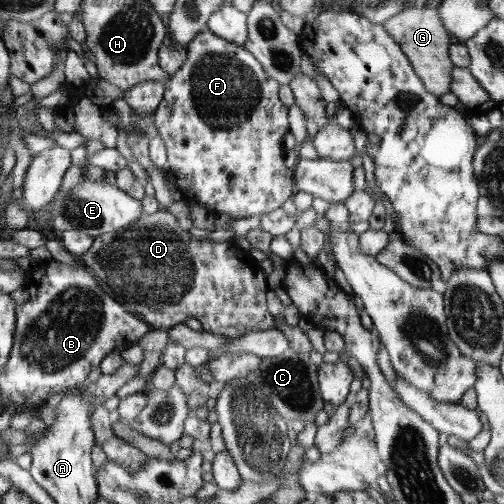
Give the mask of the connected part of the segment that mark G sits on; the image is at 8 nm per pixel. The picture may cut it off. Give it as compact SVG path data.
M425 6L403 9L400 13L390 17L383 23L386 32L401 46L404 54L411 62L416 74L424 83L425 89L441 97L449 92L452 82L452 69L455 67L449 55L449 46L453 43L451 34L442 24L436 9Z

